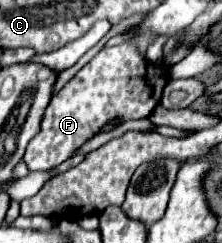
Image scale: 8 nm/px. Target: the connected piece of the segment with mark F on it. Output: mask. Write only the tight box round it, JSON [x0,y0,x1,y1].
[25,44,169,172]

